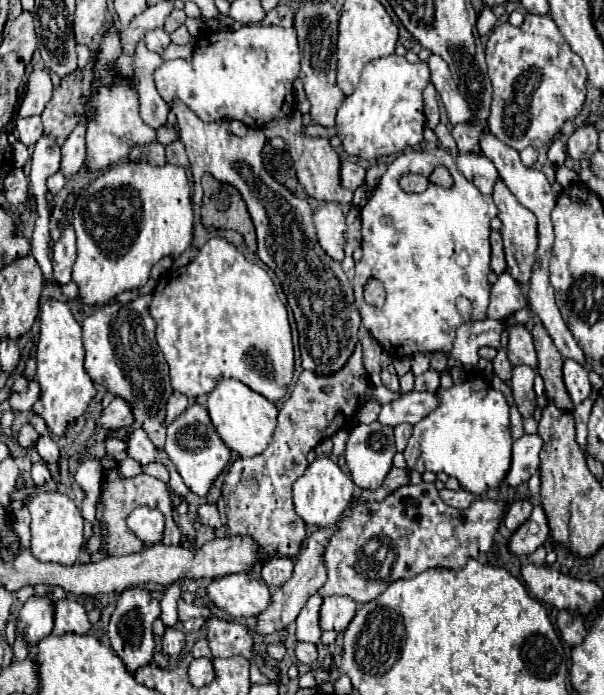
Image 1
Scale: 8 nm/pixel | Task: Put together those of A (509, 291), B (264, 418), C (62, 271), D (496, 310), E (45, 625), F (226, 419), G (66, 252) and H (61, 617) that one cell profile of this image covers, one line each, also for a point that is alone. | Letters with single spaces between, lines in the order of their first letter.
A D
B F
C G
E
H

